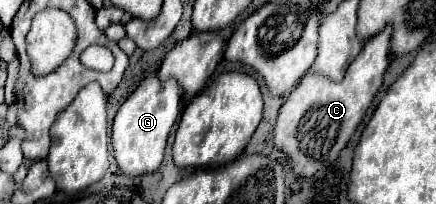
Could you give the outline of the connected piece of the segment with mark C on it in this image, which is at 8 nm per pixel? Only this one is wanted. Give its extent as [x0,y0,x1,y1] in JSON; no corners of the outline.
[272,26,392,178]

